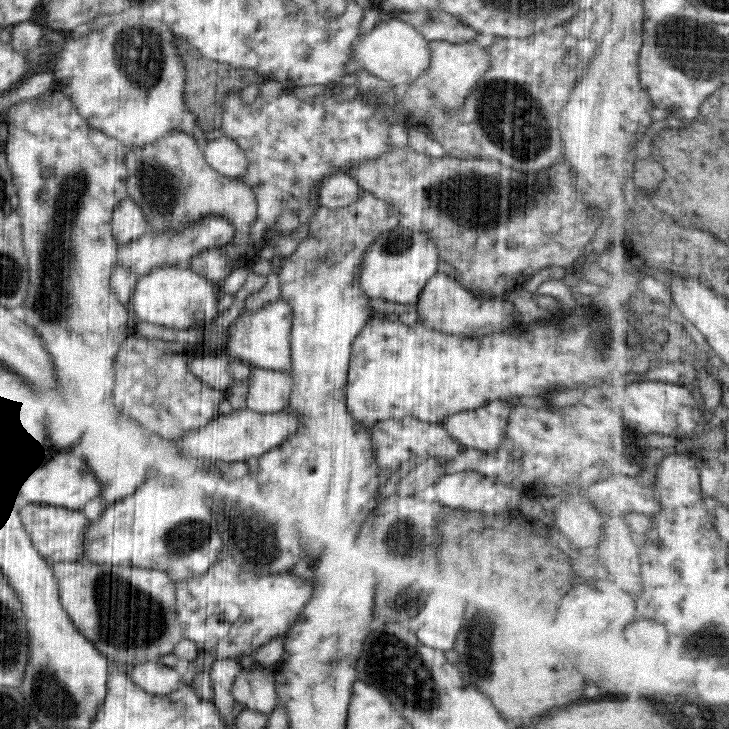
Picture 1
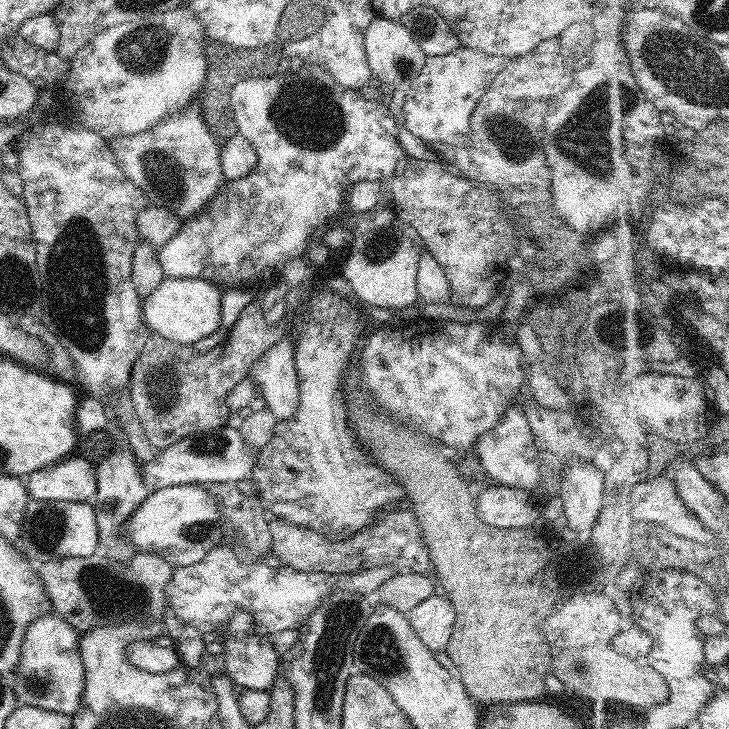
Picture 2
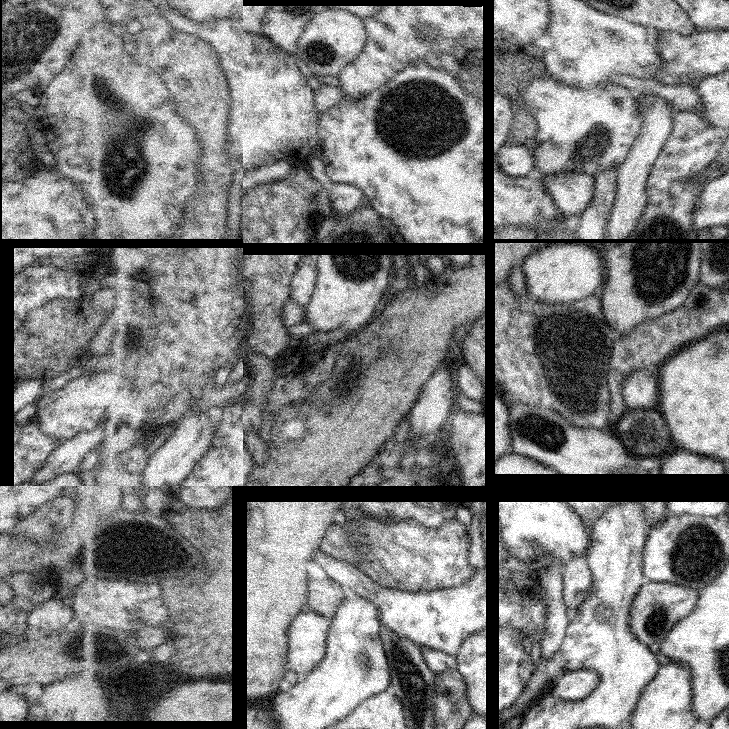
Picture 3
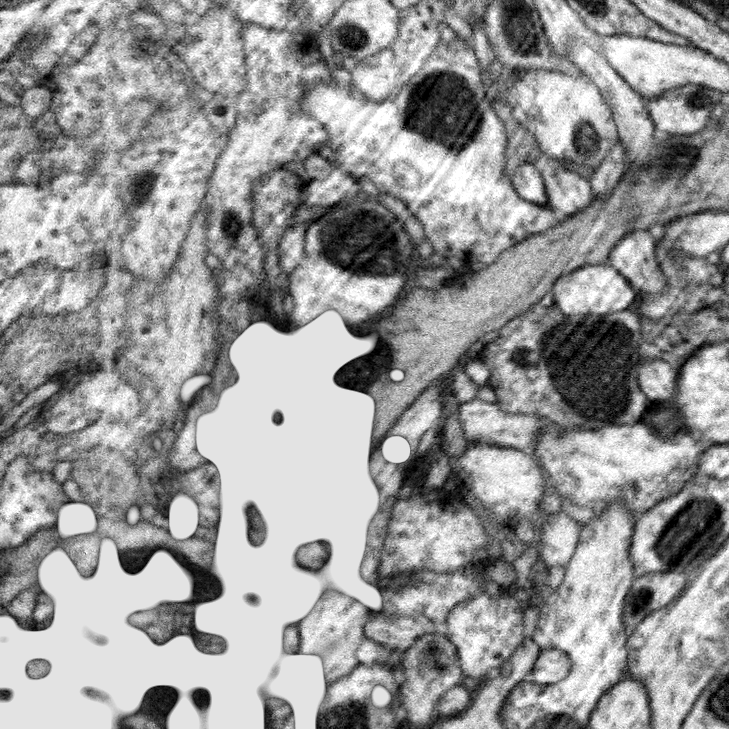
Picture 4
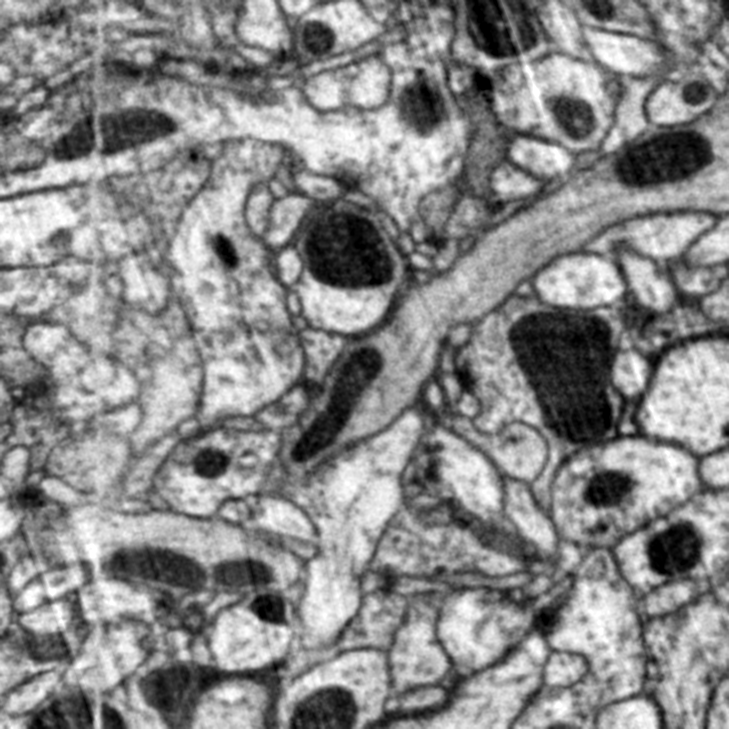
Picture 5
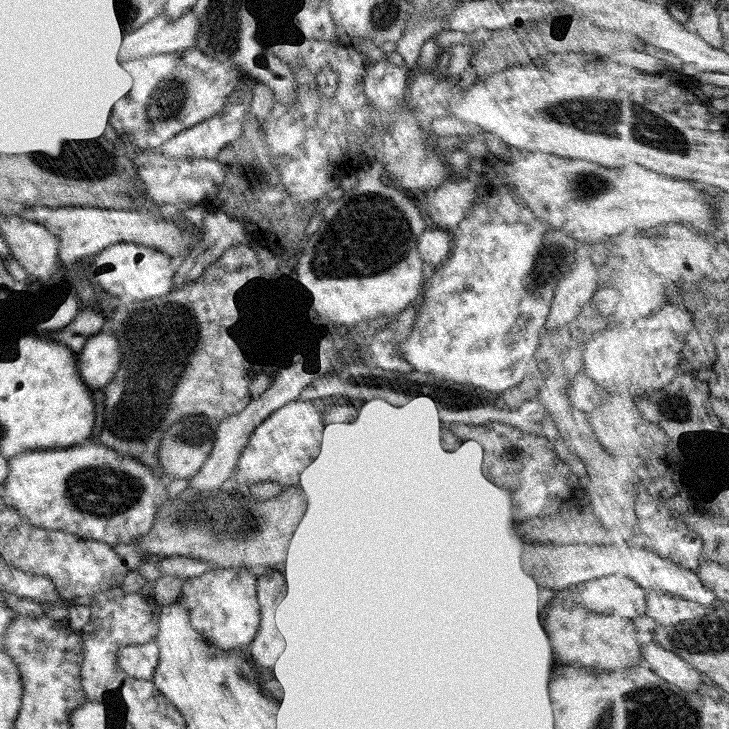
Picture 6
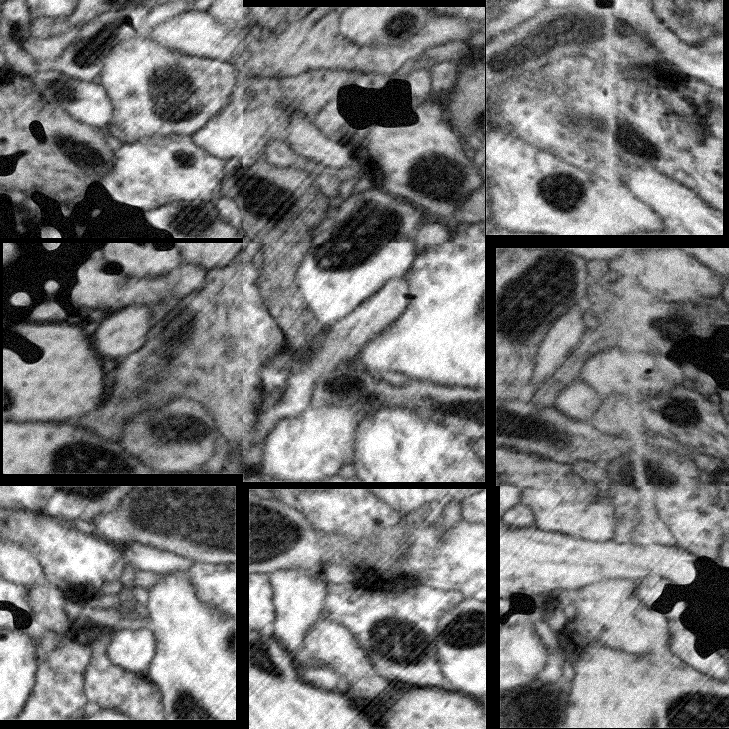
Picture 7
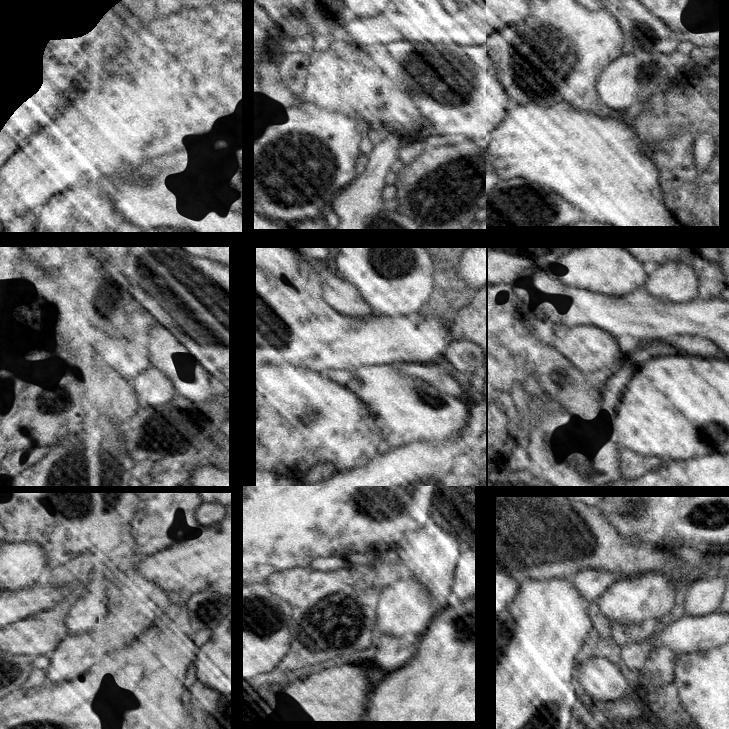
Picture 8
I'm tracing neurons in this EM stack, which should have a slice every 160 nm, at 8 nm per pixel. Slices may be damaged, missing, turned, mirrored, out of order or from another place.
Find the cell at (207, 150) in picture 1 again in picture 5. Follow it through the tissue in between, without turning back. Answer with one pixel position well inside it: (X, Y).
(509, 184)

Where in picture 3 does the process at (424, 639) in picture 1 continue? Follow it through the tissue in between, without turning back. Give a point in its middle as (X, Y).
(307, 642)

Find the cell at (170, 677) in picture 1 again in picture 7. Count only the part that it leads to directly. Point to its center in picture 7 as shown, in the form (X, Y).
(132, 650)

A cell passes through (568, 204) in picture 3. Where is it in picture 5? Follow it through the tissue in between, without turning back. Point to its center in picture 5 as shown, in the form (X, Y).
(546, 160)

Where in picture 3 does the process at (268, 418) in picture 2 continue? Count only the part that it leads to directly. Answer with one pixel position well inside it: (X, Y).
(478, 445)

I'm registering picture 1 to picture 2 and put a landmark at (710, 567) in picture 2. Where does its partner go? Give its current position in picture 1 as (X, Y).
(719, 555)

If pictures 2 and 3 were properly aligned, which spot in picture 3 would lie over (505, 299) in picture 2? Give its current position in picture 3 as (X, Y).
(240, 316)

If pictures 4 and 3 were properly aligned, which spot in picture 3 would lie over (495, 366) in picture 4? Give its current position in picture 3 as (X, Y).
(479, 374)

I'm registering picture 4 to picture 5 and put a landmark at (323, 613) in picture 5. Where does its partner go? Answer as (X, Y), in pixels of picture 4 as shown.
(333, 624)

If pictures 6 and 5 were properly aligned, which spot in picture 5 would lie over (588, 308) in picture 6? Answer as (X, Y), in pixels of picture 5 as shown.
(138, 326)

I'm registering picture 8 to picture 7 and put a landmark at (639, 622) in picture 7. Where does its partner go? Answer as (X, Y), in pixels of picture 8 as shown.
(116, 639)

